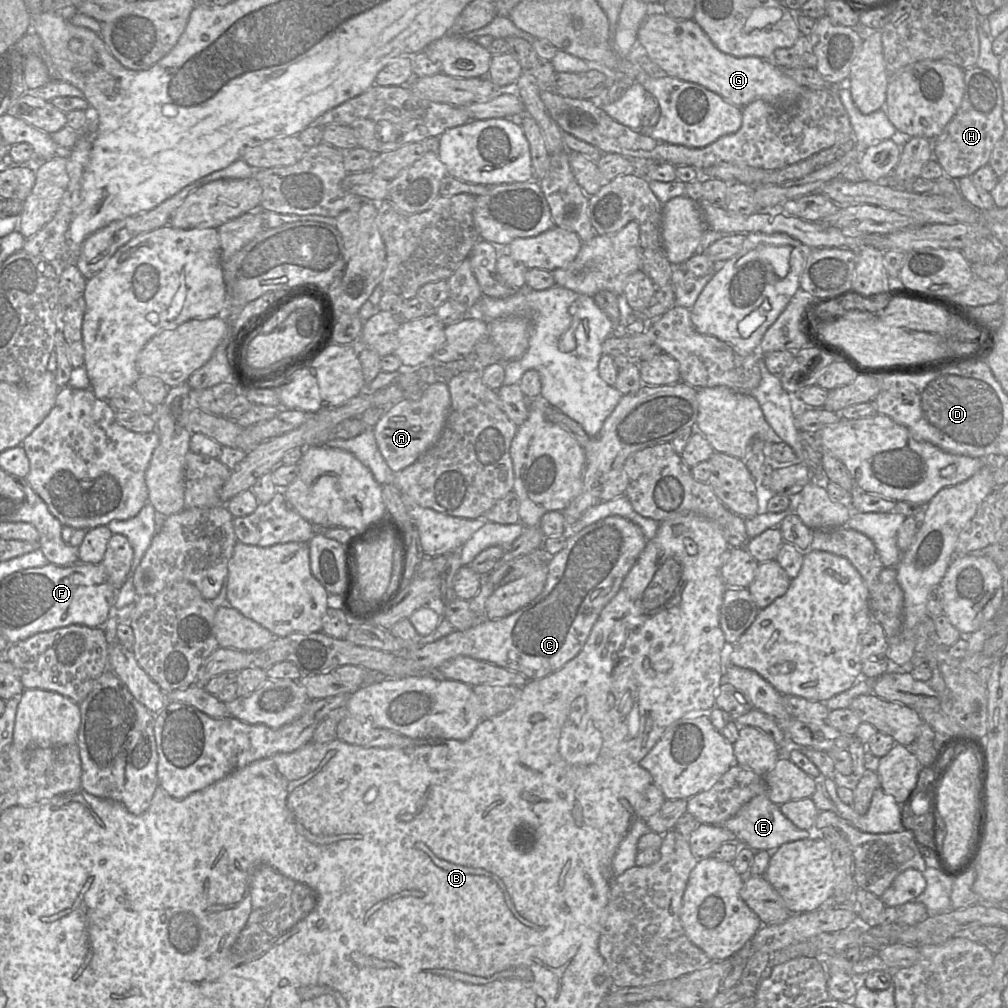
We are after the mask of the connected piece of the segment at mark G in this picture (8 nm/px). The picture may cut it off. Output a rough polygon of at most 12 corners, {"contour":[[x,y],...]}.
{"contour":[[648,14],[637,41],[668,76],[741,109],[807,88],[720,51],[693,19]]}

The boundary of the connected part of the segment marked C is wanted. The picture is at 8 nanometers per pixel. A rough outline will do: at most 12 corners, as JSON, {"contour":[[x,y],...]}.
{"contour":[[616,515],[567,536],[543,591],[404,653],[541,679],[582,650],[647,544]]}

